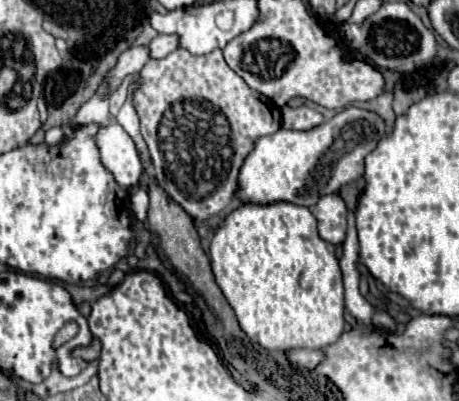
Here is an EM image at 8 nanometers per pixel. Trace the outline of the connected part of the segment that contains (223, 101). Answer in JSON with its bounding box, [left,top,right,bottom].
[133,49,281,237]

